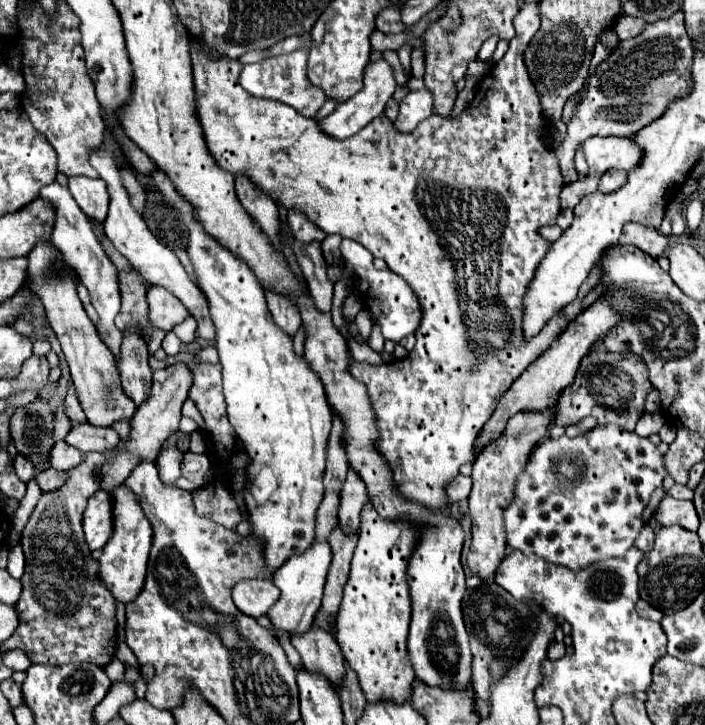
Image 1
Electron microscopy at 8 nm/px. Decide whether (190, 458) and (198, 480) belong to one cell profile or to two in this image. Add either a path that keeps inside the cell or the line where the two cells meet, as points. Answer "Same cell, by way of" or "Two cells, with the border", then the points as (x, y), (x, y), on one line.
Same cell, by way of (203, 462), (203, 469)

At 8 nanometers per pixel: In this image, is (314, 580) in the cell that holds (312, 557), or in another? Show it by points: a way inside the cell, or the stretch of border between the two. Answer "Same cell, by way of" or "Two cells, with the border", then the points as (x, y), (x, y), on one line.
Same cell, by way of (317, 569)

